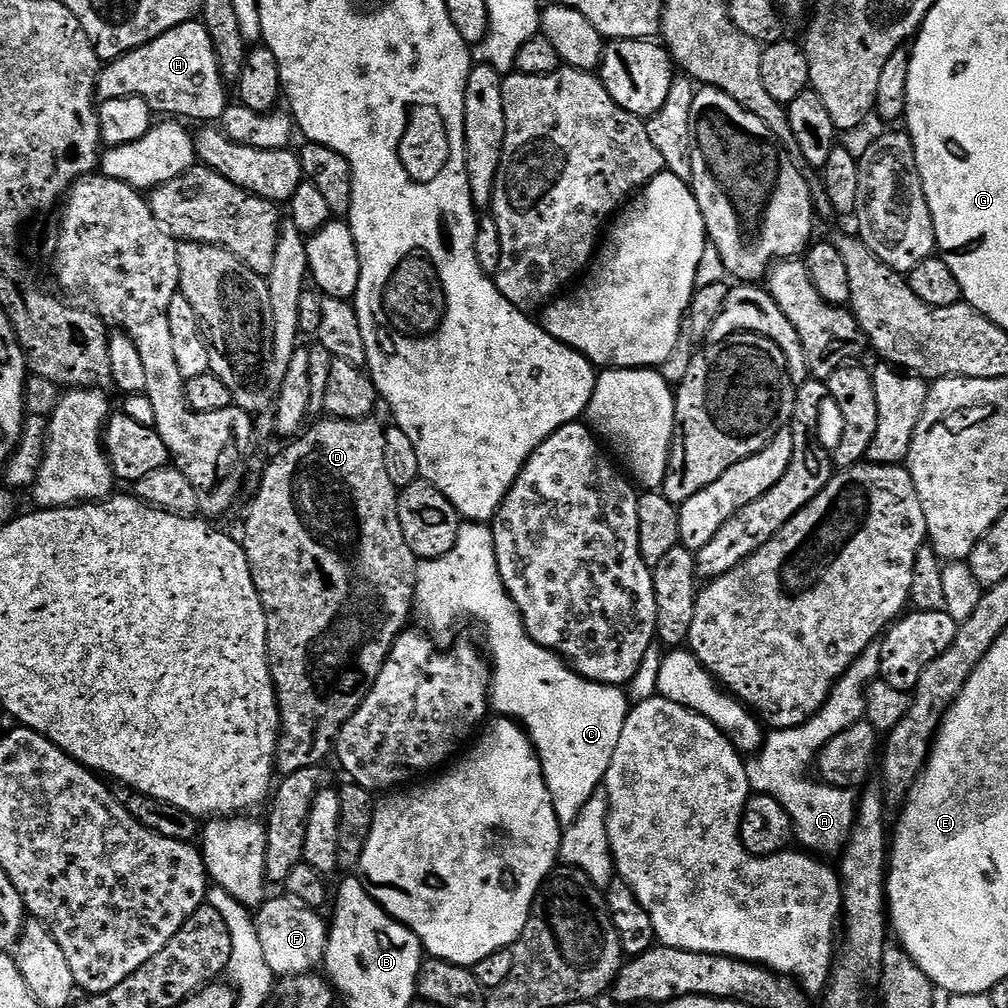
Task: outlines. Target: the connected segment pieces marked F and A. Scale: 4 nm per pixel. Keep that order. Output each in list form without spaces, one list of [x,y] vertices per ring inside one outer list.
[[[280,894],[277,900],[265,899],[255,913],[254,919],[258,930],[258,942],[262,942],[262,958],[266,966],[277,977],[306,976],[315,973],[324,963],[324,951],[328,948],[329,925],[320,917],[321,913],[315,908],[308,908],[298,900],[293,900],[287,894]]]
[[[849,668],[844,671],[844,675],[832,687],[827,702],[818,709],[814,716],[796,728],[769,731],[763,748],[744,765],[749,785],[781,784],[784,787],[775,789],[775,798],[778,802],[782,802],[782,806],[790,814],[795,843],[800,843],[801,845],[797,845],[801,849],[812,854],[839,853],[848,843],[848,836],[852,833],[852,827],[856,821],[858,796],[855,791],[827,786],[792,788],[795,784],[803,782],[804,771],[813,767],[816,757],[820,755],[826,742],[830,742],[830,738],[842,734],[842,730],[865,719],[864,694],[873,680],[869,676],[864,676],[864,680],[860,680],[860,684],[852,684],[852,680],[848,680],[844,676],[852,676],[852,671]]]

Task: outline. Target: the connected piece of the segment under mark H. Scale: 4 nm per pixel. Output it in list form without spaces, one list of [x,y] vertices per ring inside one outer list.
[[[193,18],[182,26],[174,26],[174,30],[166,30],[166,34],[154,38],[149,44],[130,50],[124,56],[119,56],[117,60],[107,61],[96,78],[96,99],[103,102],[114,98],[142,96],[152,107],[153,113],[165,112],[168,115],[165,117],[183,118],[185,121],[216,122],[228,109],[230,103],[230,97],[224,93],[224,88],[226,82],[220,73],[214,42],[210,42],[210,34],[206,26],[199,19]]]

